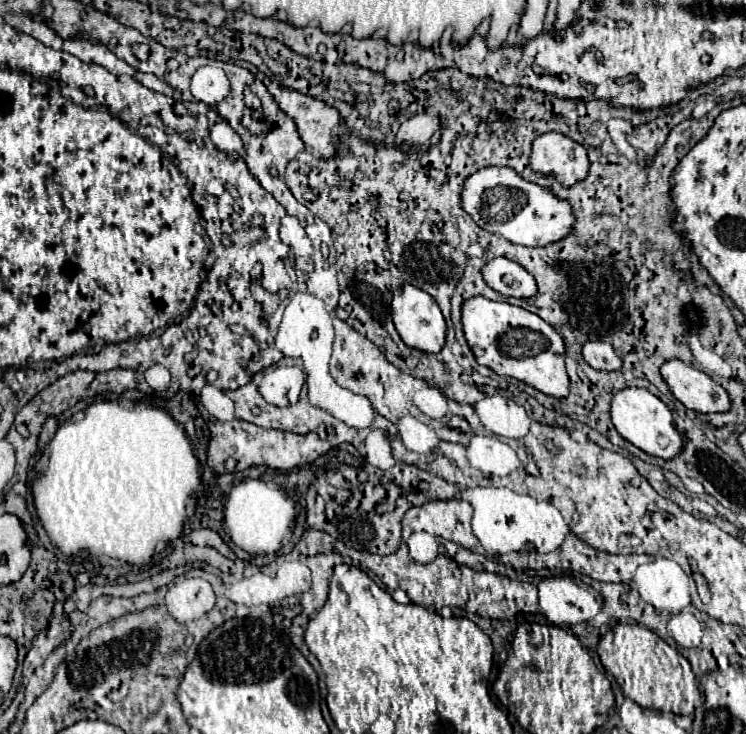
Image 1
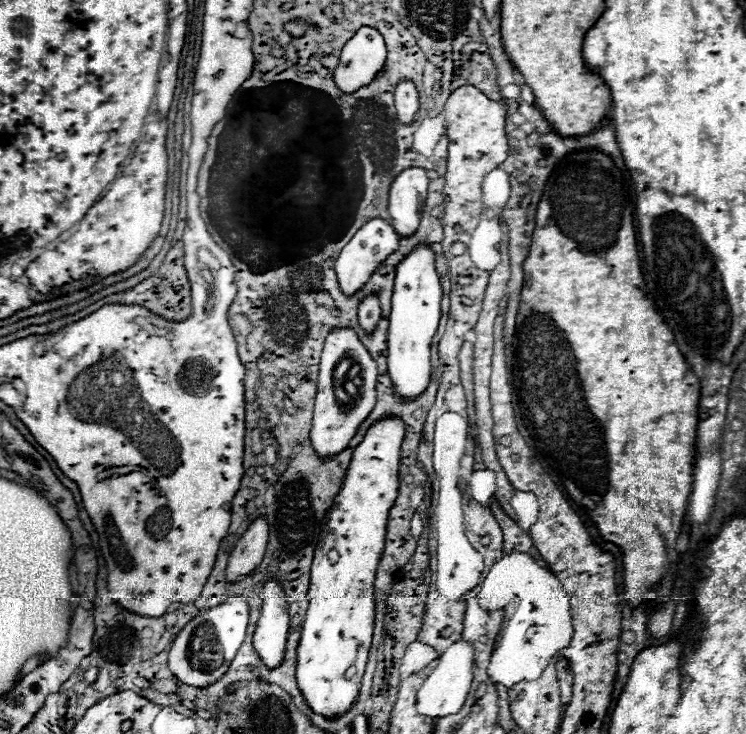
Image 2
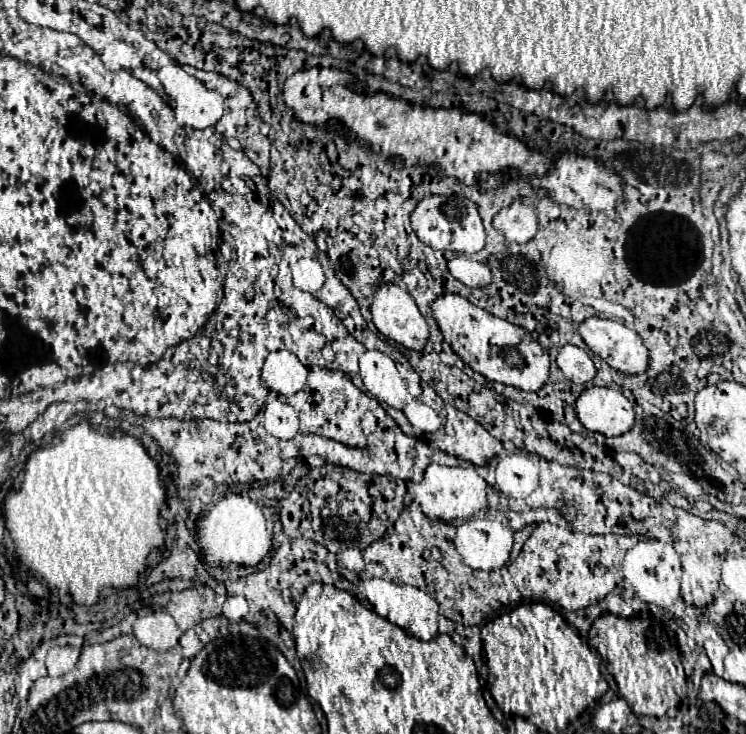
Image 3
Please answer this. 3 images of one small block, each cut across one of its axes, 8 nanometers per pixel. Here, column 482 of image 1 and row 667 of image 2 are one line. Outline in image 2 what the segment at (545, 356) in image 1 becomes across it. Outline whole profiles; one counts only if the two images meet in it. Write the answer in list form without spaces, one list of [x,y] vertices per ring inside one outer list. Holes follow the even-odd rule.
[[[400,418],[376,422],[366,432],[364,440],[354,450],[342,490],[334,498],[334,506],[326,512],[324,538],[312,562],[308,590],[310,606],[298,644],[296,680],[308,708],[326,718],[344,716],[360,696],[374,634],[374,580],[384,552],[388,512],[398,494],[402,440],[404,424]],[[332,548],[340,552],[340,560],[334,566],[326,558],[326,552]]]

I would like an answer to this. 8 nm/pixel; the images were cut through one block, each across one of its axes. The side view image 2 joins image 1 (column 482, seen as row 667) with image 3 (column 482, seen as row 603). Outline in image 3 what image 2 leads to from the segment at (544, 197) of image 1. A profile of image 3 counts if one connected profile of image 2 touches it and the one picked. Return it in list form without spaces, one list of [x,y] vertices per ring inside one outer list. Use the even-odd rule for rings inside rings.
[[[426,196],[418,202],[414,212],[410,214],[412,230],[416,232],[418,240],[422,240],[432,250],[450,250],[458,254],[474,254],[480,252],[484,246],[484,226],[482,218],[478,216],[476,204],[464,196]]]

